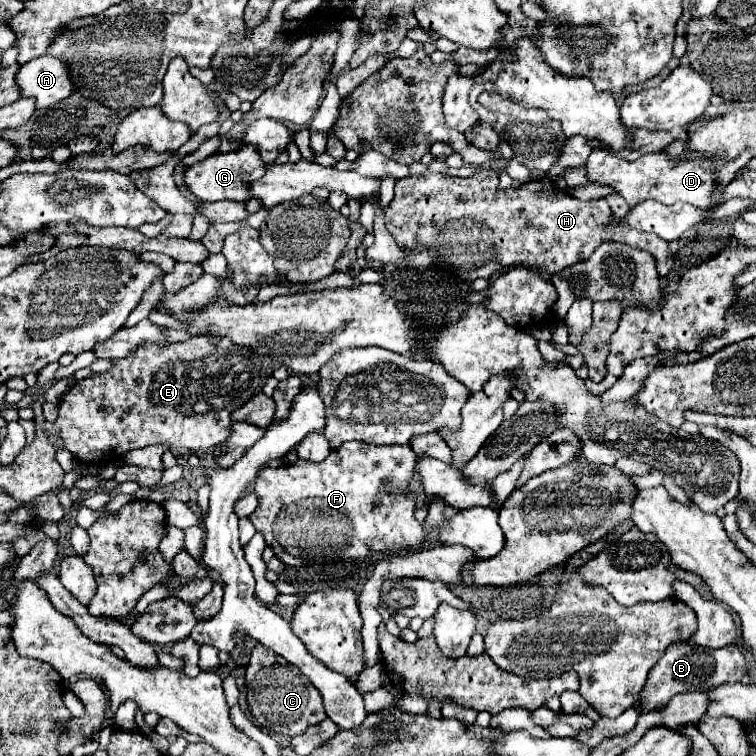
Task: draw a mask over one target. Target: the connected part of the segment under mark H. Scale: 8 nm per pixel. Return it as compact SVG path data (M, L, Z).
M480 170L470 178L444 176L444 174L416 174L406 176L396 182L396 196L386 210L386 228L392 236L398 236L402 248L428 248L432 262L442 266L448 260L448 268L456 272L460 280L490 278L492 274L510 268L510 266L528 266L556 274L566 266L584 262L592 252L604 242L622 242L626 246L646 250L656 258L658 276L668 276L674 266L674 256L670 254L668 242L656 234L638 232L622 228L618 232L606 232L608 222L612 220L612 210L604 198L582 202L572 198L568 192L560 190L550 178L538 178L524 182L520 186L510 186L502 190L498 186L498 174L492 170Z

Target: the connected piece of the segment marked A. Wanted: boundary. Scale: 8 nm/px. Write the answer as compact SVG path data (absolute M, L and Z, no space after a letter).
M48 54L20 66L16 72L16 84L22 98L36 100L36 108L50 108L68 98L74 90L66 64Z

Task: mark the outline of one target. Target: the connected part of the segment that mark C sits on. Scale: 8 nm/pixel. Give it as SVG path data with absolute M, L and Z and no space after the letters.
M256 644L250 652L250 662L246 666L246 694L252 720L266 730L274 730L282 736L298 736L326 718L324 704L320 692L296 670L296 666L288 666L284 658L264 650L264 646Z

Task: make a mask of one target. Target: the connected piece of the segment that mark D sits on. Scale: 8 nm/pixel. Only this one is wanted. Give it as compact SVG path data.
M592 150L586 160L586 176L590 184L610 186L632 206L648 198L664 204L690 202L694 206L708 206L708 202L712 202L712 194L718 190L718 186L712 182L712 162L708 158L700 158L698 154L692 154L692 160L678 160L656 152L628 162L616 158L608 150Z

